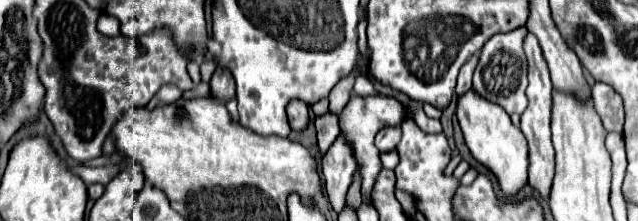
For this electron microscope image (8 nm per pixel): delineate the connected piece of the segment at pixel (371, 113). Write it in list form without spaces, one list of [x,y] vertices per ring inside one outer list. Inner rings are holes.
[[[353,95],[351,101],[347,103],[347,107],[339,115],[341,135],[345,137],[345,143],[353,149],[353,157],[357,161],[357,171],[361,175],[361,195],[363,195],[365,203],[371,203],[371,189],[377,181],[377,175],[383,169],[381,159],[379,159],[379,151],[375,149],[373,139],[375,139],[379,129],[389,127],[389,125],[401,125],[401,119],[405,115],[409,115],[409,113],[397,103],[397,99],[389,99],[383,95],[369,95],[369,97]]]

